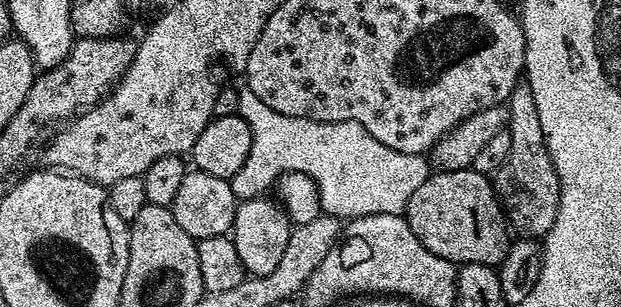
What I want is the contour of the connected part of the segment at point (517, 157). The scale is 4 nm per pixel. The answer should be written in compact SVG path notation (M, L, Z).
M526 82L516 85L516 89L506 101L506 107L510 155L506 157L504 165L494 173L494 187L509 225L513 229L520 228L521 237L543 238L554 226L554 218L558 218L558 170L554 170L554 162L550 158L546 138L542 134L542 118L538 118L538 106L534 106L534 94Z

